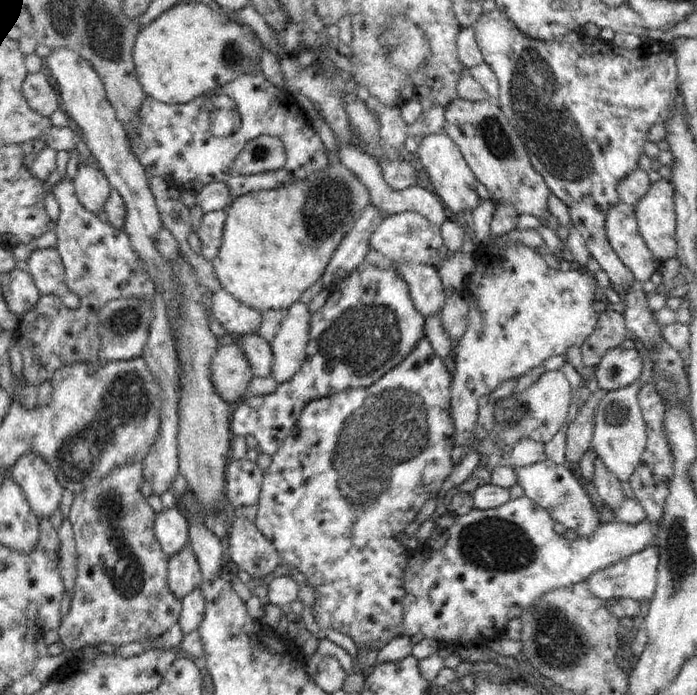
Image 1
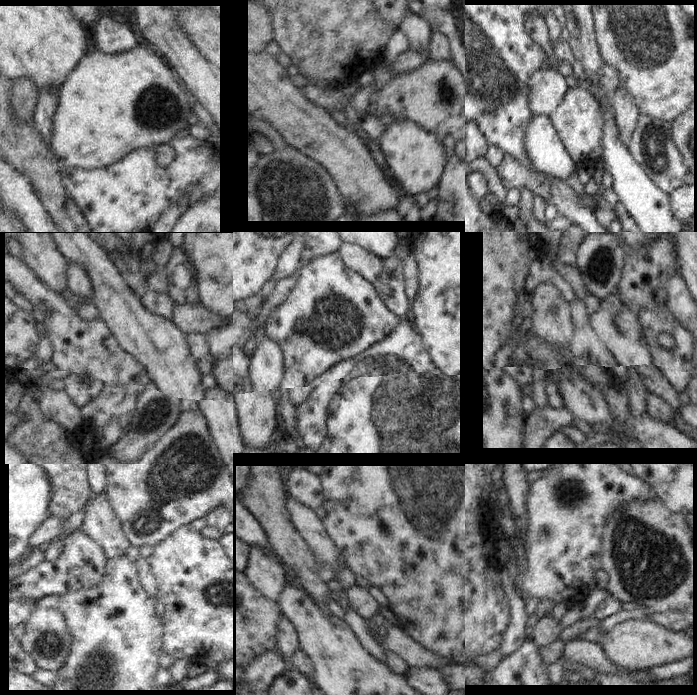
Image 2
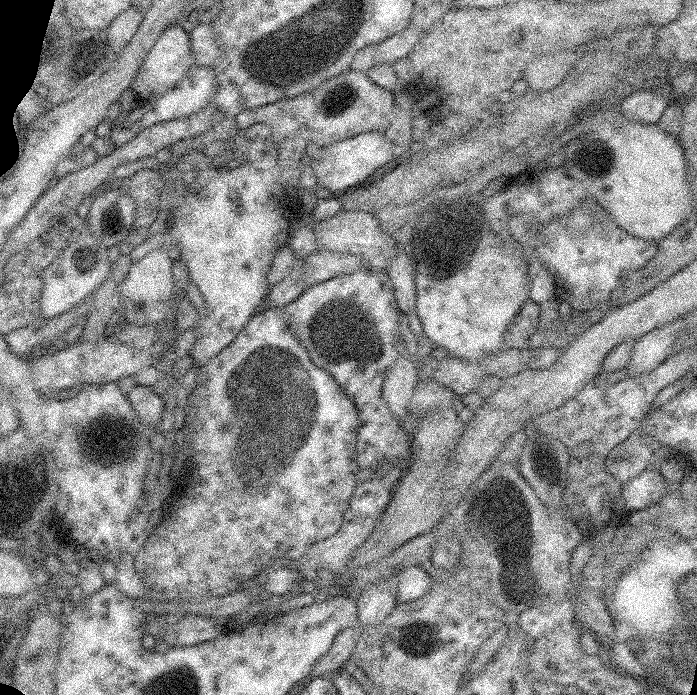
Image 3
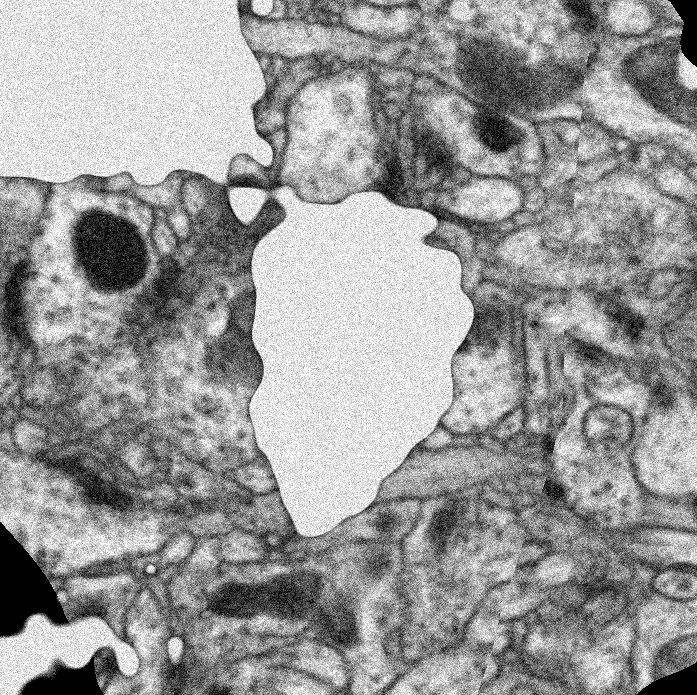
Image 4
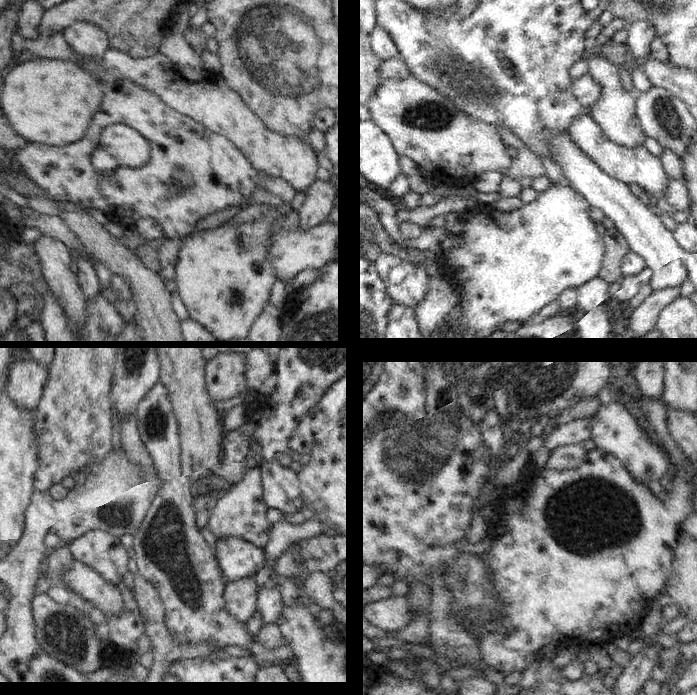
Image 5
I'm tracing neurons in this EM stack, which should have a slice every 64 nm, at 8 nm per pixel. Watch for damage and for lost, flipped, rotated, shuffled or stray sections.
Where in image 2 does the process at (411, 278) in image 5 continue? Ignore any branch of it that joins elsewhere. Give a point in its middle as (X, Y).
(355, 257)

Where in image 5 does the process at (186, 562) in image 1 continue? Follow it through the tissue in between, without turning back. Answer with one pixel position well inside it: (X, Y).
(241, 597)

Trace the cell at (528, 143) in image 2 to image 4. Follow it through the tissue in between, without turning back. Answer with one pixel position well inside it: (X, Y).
(387, 23)

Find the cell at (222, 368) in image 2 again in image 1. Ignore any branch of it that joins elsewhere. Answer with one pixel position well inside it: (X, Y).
(256, 350)

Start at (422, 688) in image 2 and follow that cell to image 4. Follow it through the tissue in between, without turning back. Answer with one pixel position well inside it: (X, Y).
(29, 436)

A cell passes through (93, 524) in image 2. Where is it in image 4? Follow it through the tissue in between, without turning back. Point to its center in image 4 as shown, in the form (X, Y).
(314, 657)

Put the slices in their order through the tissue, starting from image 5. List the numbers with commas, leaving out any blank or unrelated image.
5, 4, 1, 3, 2

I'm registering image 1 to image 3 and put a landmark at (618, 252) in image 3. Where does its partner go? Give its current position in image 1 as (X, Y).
(172, 125)

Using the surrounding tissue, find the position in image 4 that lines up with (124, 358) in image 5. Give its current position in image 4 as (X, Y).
(454, 526)

